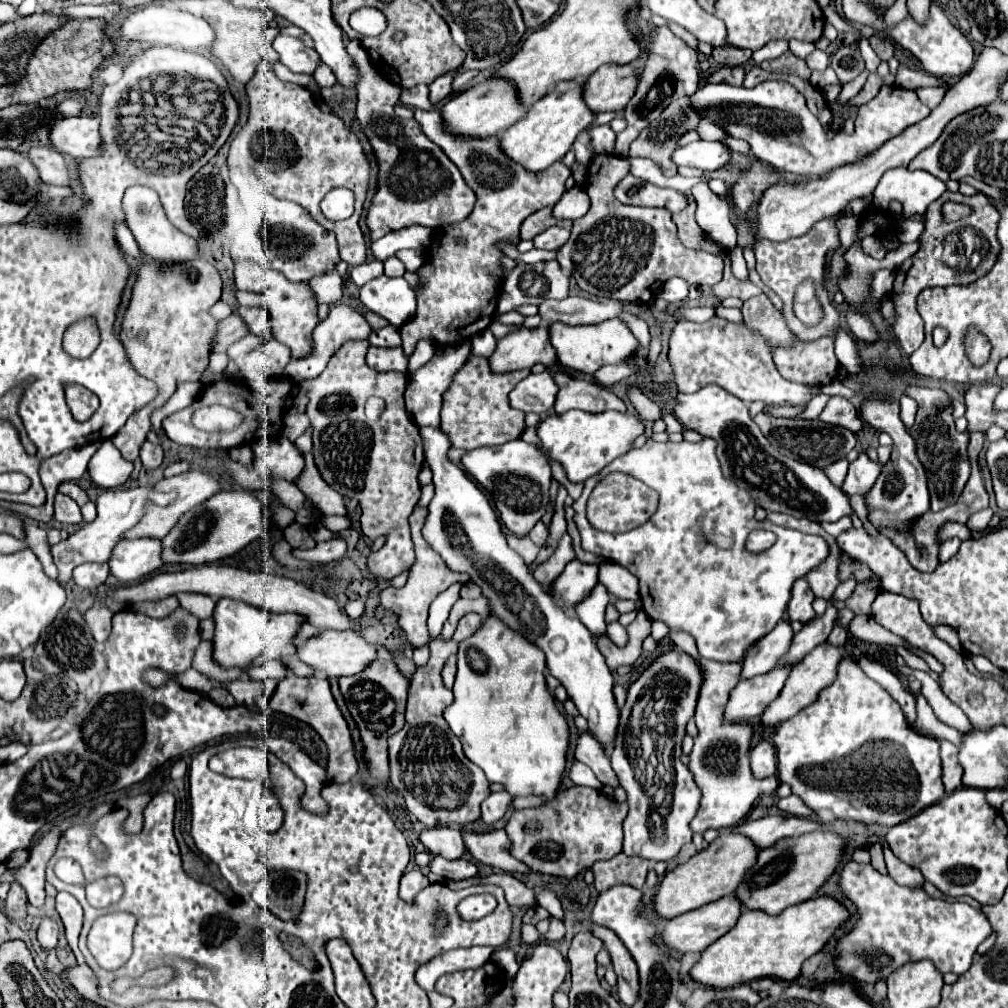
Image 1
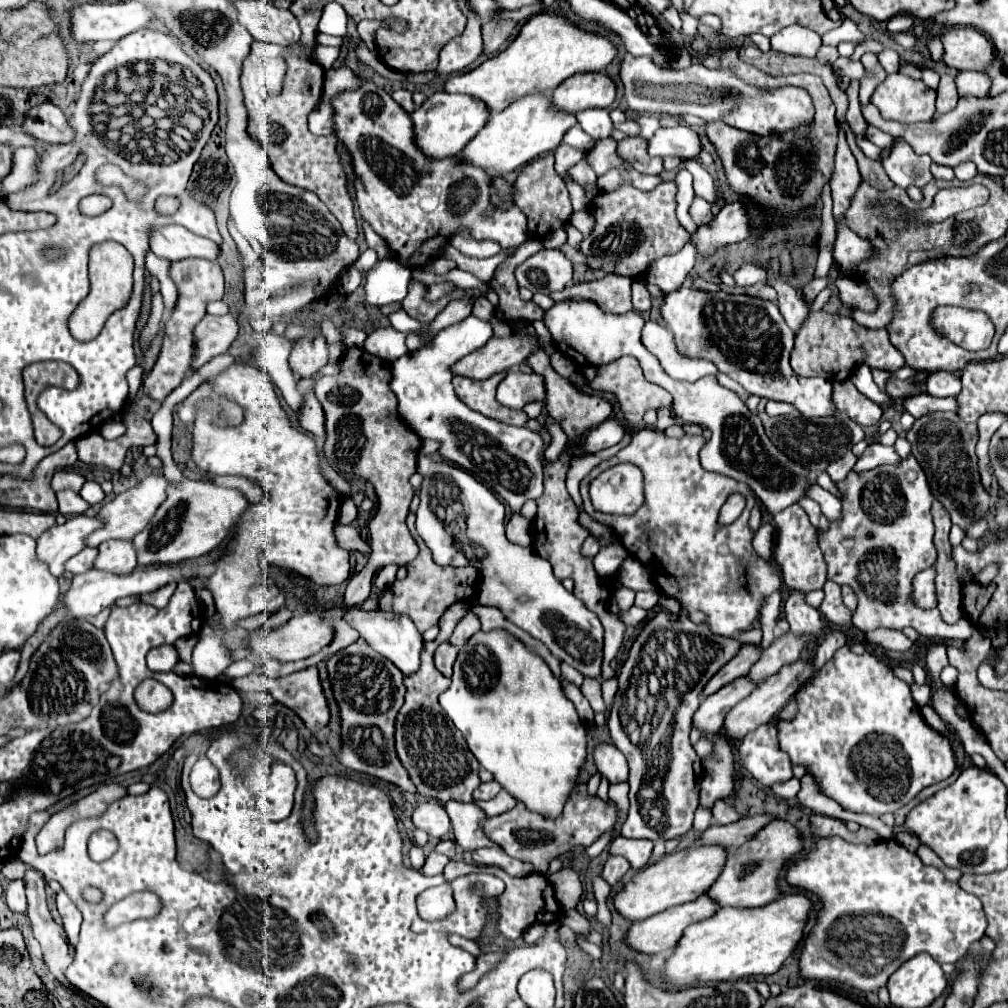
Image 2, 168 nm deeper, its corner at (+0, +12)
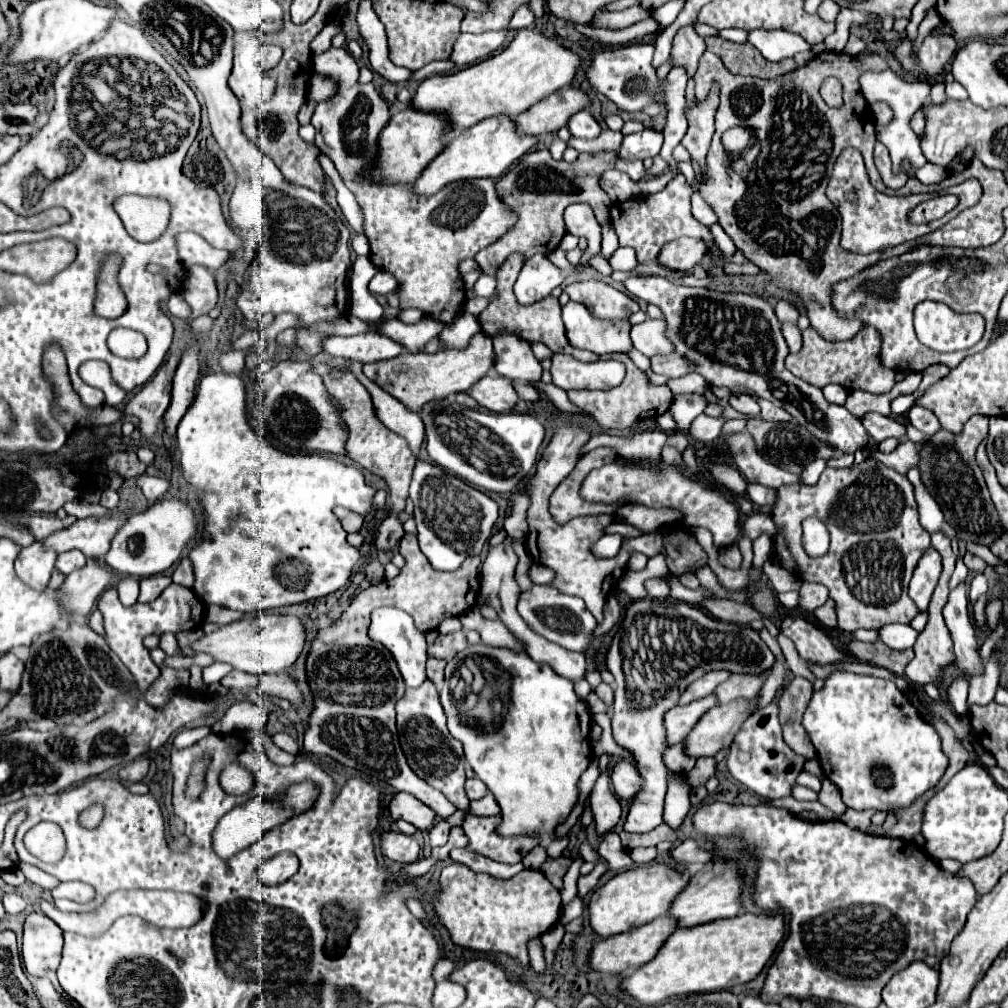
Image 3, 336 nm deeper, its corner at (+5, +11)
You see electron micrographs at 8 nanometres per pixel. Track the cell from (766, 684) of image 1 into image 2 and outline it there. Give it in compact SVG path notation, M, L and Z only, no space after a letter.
M740 677L734 683L716 691L714 695L706 697L692 717L692 727L700 729L702 735L718 733L722 729L726 711L730 711L734 707L734 703L738 703L746 695L750 695L754 687L756 687L756 683L752 683L748 677Z

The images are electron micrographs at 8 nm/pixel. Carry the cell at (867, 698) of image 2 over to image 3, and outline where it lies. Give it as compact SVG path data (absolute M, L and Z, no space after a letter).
M835 670L825 680L825 686L813 692L803 714L803 728L815 746L825 776L839 788L845 806L853 810L873 808L889 812L895 808L907 808L917 796L933 788L949 766L937 730L923 720L915 704L891 680Z

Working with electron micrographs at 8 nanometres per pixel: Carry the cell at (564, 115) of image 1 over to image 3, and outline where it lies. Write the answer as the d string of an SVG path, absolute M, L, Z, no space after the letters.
M497 114L491 118L481 120L479 124L461 130L457 136L451 138L449 146L441 156L437 156L429 168L415 180L413 190L417 194L431 196L439 192L445 184L455 180L467 180L467 178L497 178L501 176L515 160L519 160L523 154L527 154L531 148L535 148L539 142L537 136L519 134L515 130L515 120L507 114Z

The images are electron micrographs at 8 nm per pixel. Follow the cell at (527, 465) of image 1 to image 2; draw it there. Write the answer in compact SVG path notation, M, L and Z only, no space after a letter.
M468 315L466 319L462 319L460 323L454 323L442 331L438 331L432 341L416 351L416 353L408 353L404 357L400 357L398 361L392 363L392 377L390 377L390 389L398 399L398 413L400 417L422 437L422 439L432 439L440 445L438 453L462 467L464 471L470 471L476 479L480 479L488 489L492 489L500 499L504 499L510 509L512 509L512 517L506 525L506 537L512 539L512 543L522 545L522 547L530 547L532 545L532 521L524 519L518 515L520 507L524 505L526 499L538 499L542 495L542 451L544 451L544 441L538 433L532 433L526 427L516 427L516 425L506 425L500 423L496 419L490 419L486 415L480 415L478 411L466 407L454 393L452 389L452 373L450 367L452 363L456 363L458 359L462 359L464 355L480 349L486 345L486 341L492 337L492 329L490 329L490 321L482 321L476 315Z

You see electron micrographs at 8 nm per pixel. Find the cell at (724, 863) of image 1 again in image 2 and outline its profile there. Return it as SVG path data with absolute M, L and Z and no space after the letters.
M690 847L690 849L674 851L670 855L664 855L660 861L638 871L612 897L612 905L614 905L616 913L622 915L624 919L640 921L640 919L652 917L660 911L666 911L670 907L694 901L706 889L710 889L714 879L718 879L724 861L726 861L726 849L724 847Z

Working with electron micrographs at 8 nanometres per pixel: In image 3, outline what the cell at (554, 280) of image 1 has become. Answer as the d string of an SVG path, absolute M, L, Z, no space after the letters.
M531 256L519 272L515 282L515 296L521 304L533 304L551 294L553 288L563 284L563 272L545 256Z

